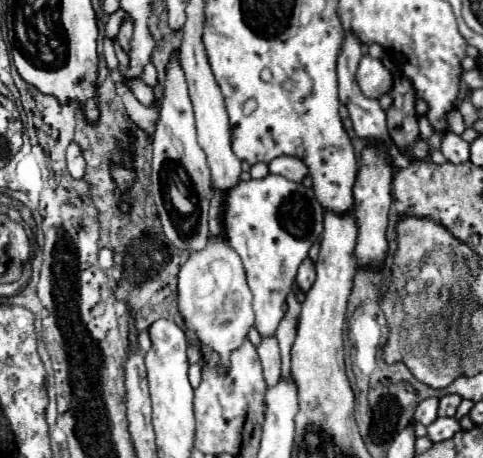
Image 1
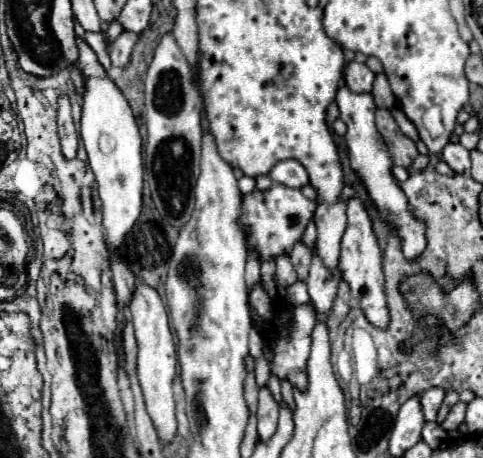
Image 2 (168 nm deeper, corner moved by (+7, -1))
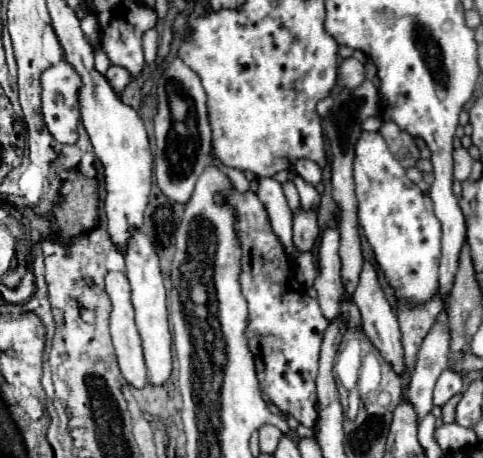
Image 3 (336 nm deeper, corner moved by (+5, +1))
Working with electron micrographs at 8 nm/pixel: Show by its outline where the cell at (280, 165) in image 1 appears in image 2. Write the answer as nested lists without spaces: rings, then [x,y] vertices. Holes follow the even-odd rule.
[[[284,159],[284,161],[278,161],[272,167],[270,179],[274,183],[300,189],[300,187],[304,187],[308,183],[308,173],[306,173],[306,169],[296,159]]]

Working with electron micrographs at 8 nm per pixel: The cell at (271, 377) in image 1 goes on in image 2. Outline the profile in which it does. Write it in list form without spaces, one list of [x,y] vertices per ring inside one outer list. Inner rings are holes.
[[[262,385],[258,389],[258,435],[262,441],[268,441],[276,433],[276,421],[278,421],[278,403],[272,397],[268,385]]]

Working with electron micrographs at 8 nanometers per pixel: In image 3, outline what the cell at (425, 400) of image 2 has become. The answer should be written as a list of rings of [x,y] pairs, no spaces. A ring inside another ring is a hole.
[[[446,369],[438,377],[438,383],[436,383],[436,389],[434,389],[434,405],[440,405],[442,407],[450,397],[454,397],[456,393],[460,393],[462,389],[464,389],[462,375],[458,371]]]

